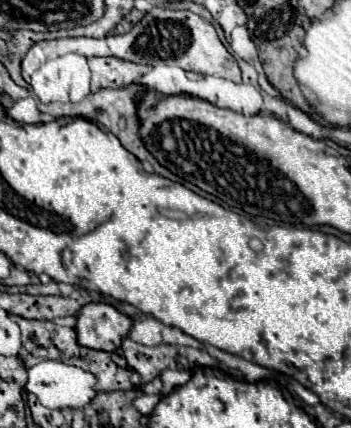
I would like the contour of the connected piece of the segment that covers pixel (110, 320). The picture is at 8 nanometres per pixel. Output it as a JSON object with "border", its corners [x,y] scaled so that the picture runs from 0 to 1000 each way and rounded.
{"border":[[[256,706],[228,720],[211,771],[222,780],[228,808],[325,822],[370,766],[376,748],[325,715],[296,706]]]}

